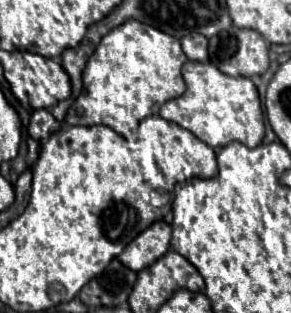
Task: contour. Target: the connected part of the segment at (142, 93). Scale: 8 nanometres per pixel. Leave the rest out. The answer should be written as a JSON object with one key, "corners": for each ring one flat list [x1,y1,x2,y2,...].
{"corners":[[126,20,102,38,94,54,88,58,82,72,82,92,72,104,72,108,82,106,84,116,78,118,68,110,66,124,106,124,128,142,134,142,138,138,140,120,158,114,166,100,184,94,186,86,180,74,184,62,186,56,176,38,138,20]]}

